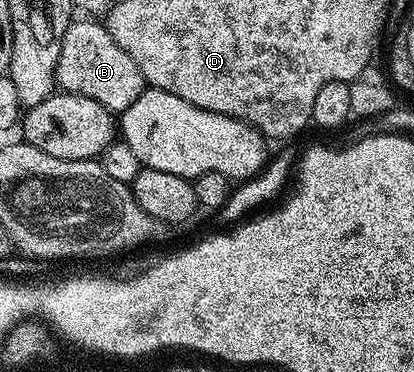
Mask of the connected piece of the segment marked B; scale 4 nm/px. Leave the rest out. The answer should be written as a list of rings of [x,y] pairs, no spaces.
[[[97,19],[70,20],[63,35],[63,47],[59,51],[57,85],[66,93],[85,95],[95,103],[107,107],[110,113],[120,115],[146,89],[145,77],[135,67],[135,59],[111,39],[104,24]]]

